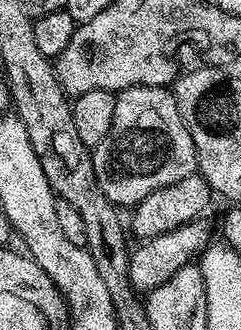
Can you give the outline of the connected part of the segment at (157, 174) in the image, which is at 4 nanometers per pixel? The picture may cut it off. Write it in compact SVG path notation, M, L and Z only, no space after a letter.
M134 86L118 91L109 136L93 148L91 159L101 192L120 208L134 208L155 190L185 180L185 176L196 173L199 164L193 136L189 136L189 128L177 112L174 93L166 86Z

